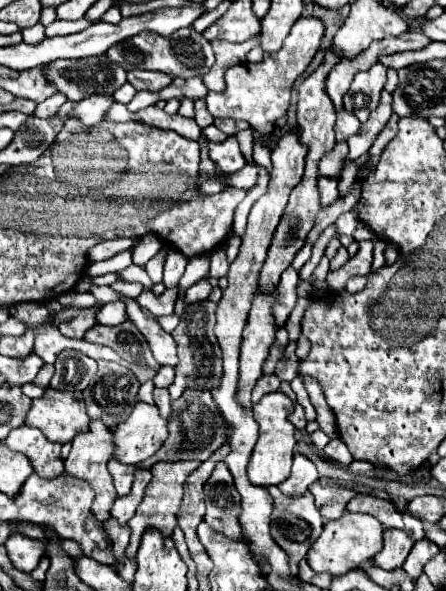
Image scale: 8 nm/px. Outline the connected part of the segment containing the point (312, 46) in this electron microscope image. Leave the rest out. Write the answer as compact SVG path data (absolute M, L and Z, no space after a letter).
M315 17L297 19L295 25L291 27L291 33L287 35L281 51L267 53L261 63L241 63L241 65L227 69L225 91L221 91L221 93L209 91L205 97L207 111L213 117L247 121L251 125L251 129L255 129L257 133L269 135L275 127L275 121L287 111L293 81L311 63L313 55L319 49L321 37L323 37L323 23L319 19L315 19Z

